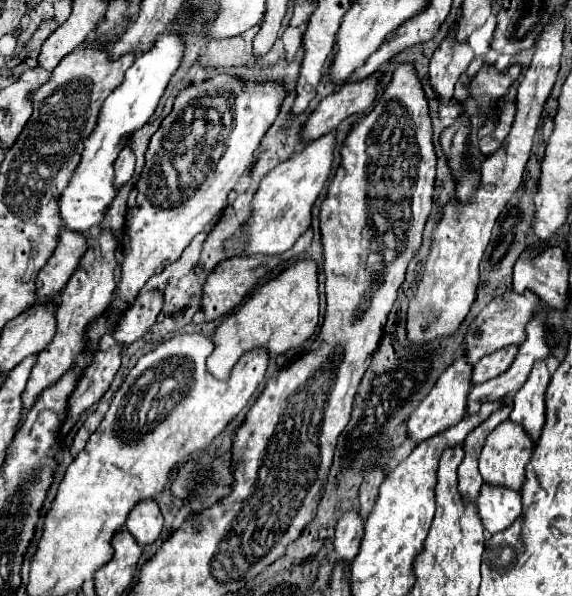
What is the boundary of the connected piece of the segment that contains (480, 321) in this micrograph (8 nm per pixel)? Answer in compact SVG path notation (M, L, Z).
M529 289L521 295L507 291L501 297L495 297L469 325L467 333L465 333L465 343L467 343L467 361L471 365L475 365L475 361L479 361L479 357L485 357L497 349L509 347L509 345L521 345L523 337L525 337L525 325L527 321L535 315L535 309L541 305L541 299L537 293L531 293Z

